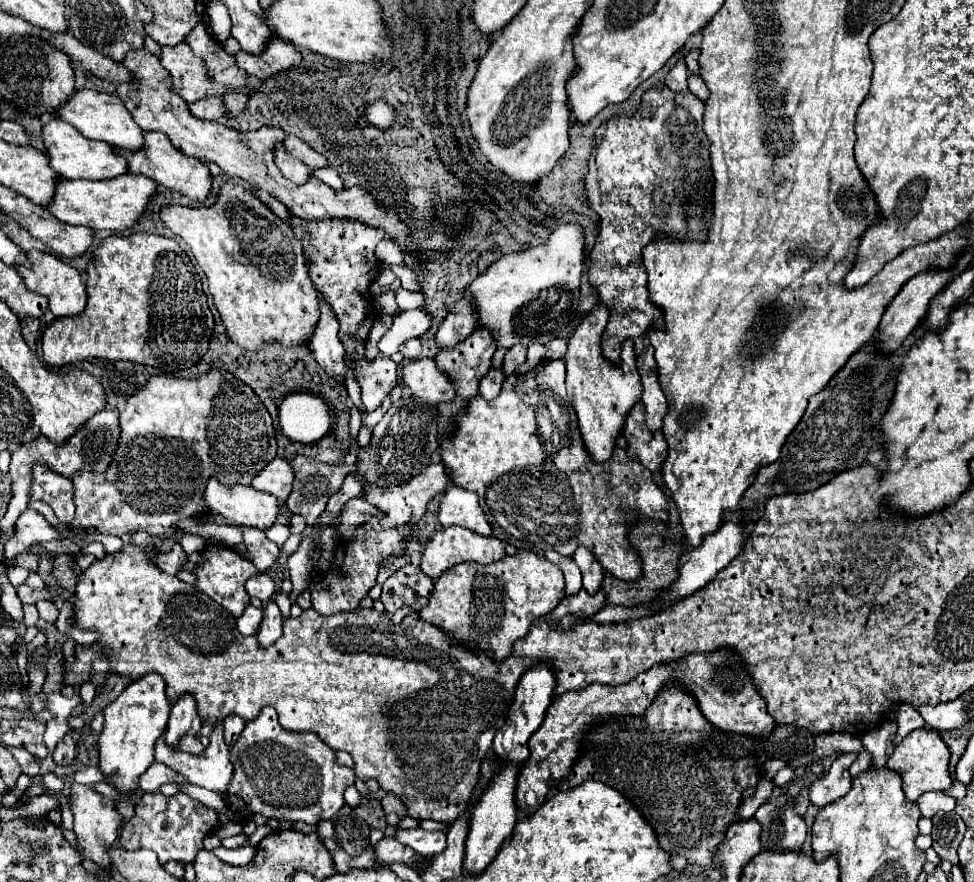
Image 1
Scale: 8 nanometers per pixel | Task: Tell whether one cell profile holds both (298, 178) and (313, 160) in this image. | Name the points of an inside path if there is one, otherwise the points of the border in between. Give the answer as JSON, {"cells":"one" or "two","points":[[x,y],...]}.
{"cells":"two","points":[[282,143],[286,153],[304,162],[308,169],[312,171]]}

